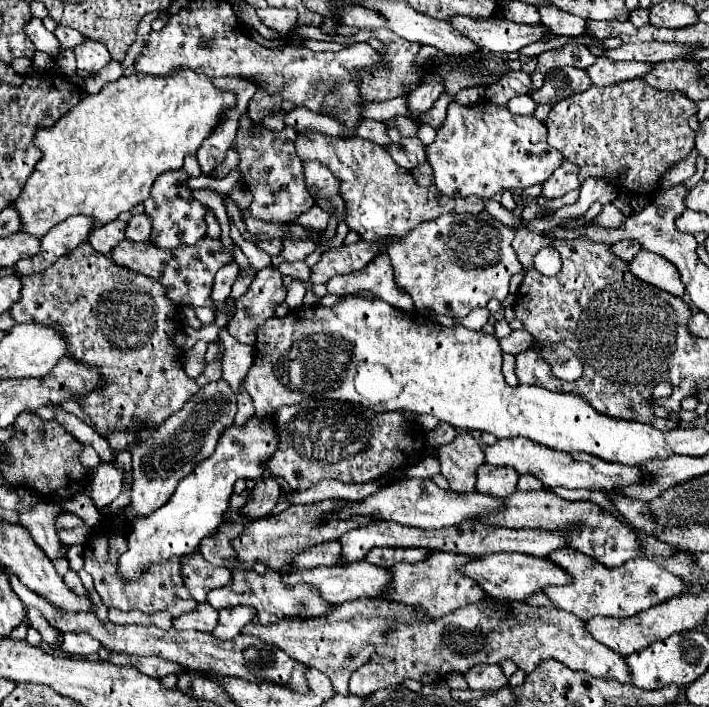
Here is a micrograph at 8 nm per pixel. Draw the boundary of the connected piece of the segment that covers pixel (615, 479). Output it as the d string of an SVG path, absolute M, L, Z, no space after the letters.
M502 439L494 445L484 447L484 463L498 467L514 467L518 475L534 475L544 483L544 487L566 487L566 489L590 489L590 491L606 491L624 487L630 483L638 483L644 479L644 473L638 467L628 467L620 463L606 463L602 459L594 459L594 455L586 453L564 453L564 451L546 451L544 447L534 447L528 439Z

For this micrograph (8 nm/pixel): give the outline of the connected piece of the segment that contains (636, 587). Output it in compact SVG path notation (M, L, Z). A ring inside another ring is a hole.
M572 547L552 551L548 559L554 561L560 569L564 569L572 577L572 583L564 587L548 585L542 589L542 593L552 601L554 607L574 613L582 621L592 619L596 615L616 617L616 619L630 617L630 615L636 615L638 611L650 609L652 605L664 603L670 597L676 597L686 589L686 585L678 577L660 569L656 563L648 559L630 559L622 567L608 569L596 563L594 559L590 559L588 555L574 551Z

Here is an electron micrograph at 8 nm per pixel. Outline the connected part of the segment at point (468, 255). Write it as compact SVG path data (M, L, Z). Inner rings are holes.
M486 211L478 215L442 215L430 223L422 223L422 227L416 227L394 243L390 251L392 267L394 267L394 281L398 283L398 289L408 293L414 301L414 309L428 317L428 311L436 315L448 315L462 319L476 307L486 307L490 299L504 301L508 295L508 285L514 273L522 271L522 263L518 261L518 255L512 249L514 231L504 227L500 221L490 217Z

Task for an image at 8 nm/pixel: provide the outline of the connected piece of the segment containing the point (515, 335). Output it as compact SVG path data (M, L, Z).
M522 329L522 331L512 331L508 337L500 339L500 349L502 349L504 353L510 353L510 355L518 355L518 353L522 353L522 351L528 351L528 349L536 347L536 345L538 345L536 339L534 339L526 329Z

